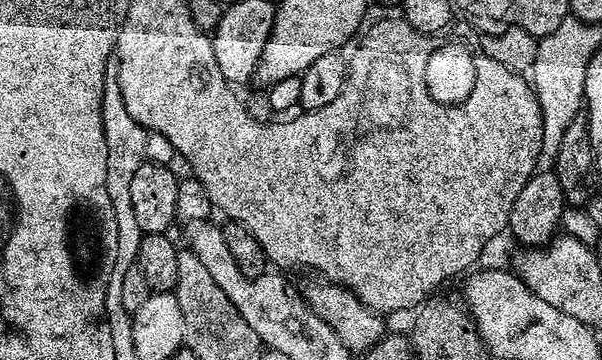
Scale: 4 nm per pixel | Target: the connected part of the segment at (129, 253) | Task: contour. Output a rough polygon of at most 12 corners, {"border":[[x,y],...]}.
{"border":[[116,64],[103,83],[107,195],[119,223],[105,311],[125,313],[123,278],[137,264],[141,228],[131,178],[150,134],[131,119]]}

